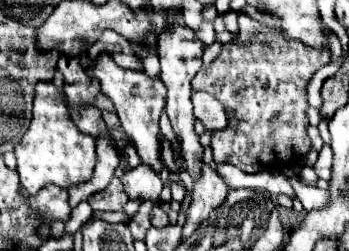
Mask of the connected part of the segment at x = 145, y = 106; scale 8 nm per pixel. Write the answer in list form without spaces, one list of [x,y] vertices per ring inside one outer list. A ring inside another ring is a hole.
[[[100,54],[100,58],[92,64],[90,60],[82,60],[82,64],[88,68],[90,76],[100,80],[102,84],[102,92],[114,102],[118,118],[122,122],[122,130],[126,132],[126,136],[132,140],[140,160],[144,164],[148,164],[152,170],[162,172],[164,162],[160,160],[160,142],[158,142],[158,134],[160,134],[160,114],[164,112],[164,102],[166,102],[166,86],[160,78],[152,78],[146,72],[138,72],[138,70],[124,70],[120,68],[110,54]]]

